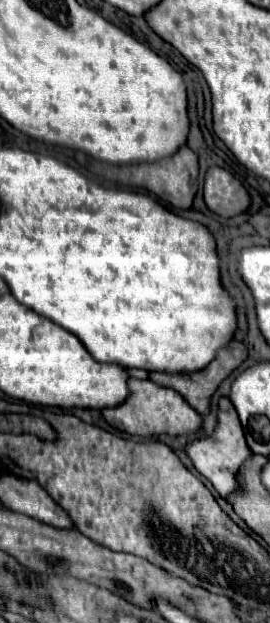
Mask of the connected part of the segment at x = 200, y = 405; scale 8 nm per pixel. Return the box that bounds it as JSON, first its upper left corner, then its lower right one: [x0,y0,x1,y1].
[149,341,247,413]

